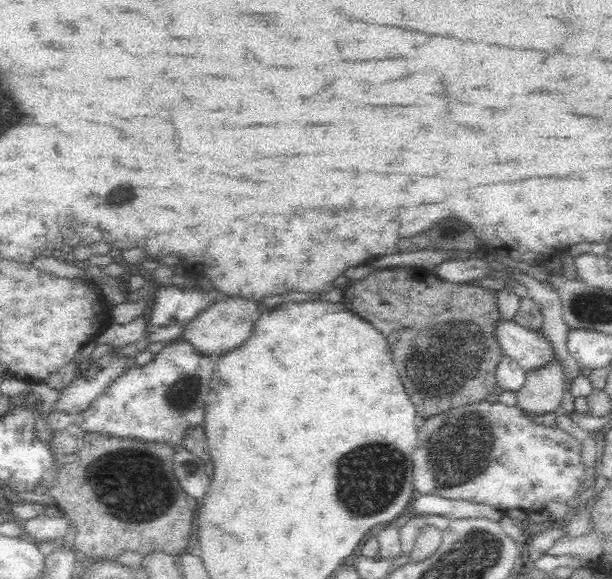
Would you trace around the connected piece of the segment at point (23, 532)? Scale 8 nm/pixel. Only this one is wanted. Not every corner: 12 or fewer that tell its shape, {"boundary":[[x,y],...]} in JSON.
{"boundary":[[37,516],[18,534],[40,543],[70,538],[69,520]]}

